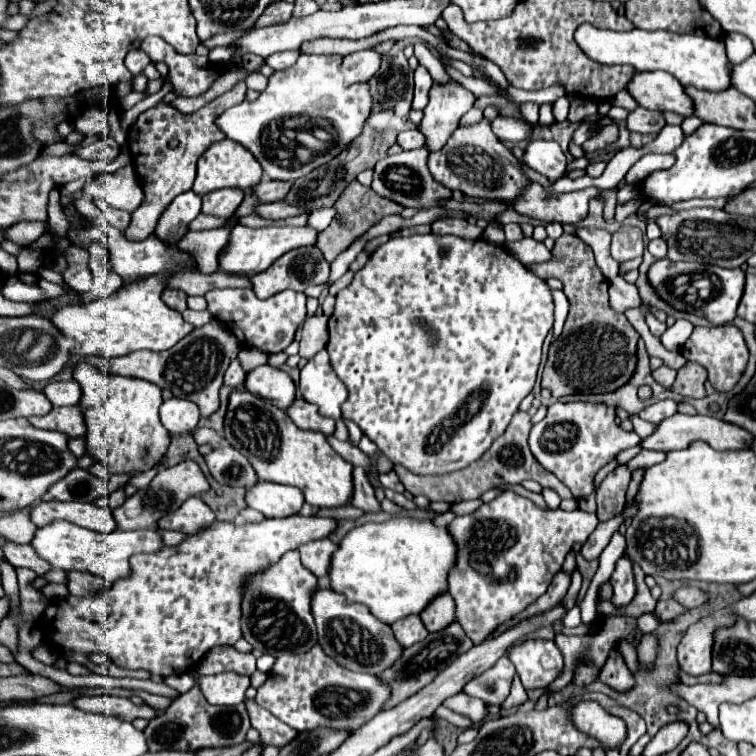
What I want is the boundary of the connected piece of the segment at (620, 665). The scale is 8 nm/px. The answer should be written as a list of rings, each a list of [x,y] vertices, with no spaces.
[[[614,646],[610,650],[608,660],[602,666],[602,670],[600,670],[600,678],[606,684],[610,684],[612,688],[616,688],[616,690],[626,690],[626,688],[634,686],[634,680],[630,676],[630,670],[628,670],[628,666],[626,666],[626,662],[624,662],[618,646]]]

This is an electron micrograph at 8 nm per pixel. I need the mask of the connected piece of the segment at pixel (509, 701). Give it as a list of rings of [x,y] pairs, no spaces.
[[[516,676],[516,678],[514,678],[514,682],[512,682],[512,692],[510,692],[510,696],[504,700],[504,704],[502,704],[500,708],[502,708],[502,710],[510,710],[512,706],[520,706],[520,704],[524,704],[526,700],[528,700],[526,688],[522,686],[520,678]]]

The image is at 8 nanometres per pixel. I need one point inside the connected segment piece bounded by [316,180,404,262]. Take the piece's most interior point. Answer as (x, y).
(359, 208)

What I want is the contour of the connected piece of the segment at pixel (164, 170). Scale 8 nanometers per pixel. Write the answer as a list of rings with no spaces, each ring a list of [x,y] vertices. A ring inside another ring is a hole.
[[[238,82],[232,90],[224,92],[222,96],[214,98],[210,104],[202,106],[194,114],[182,114],[178,108],[174,108],[170,102],[160,100],[156,106],[148,108],[144,114],[138,116],[136,128],[132,126],[128,132],[128,150],[134,160],[134,170],[138,174],[138,180],[144,190],[144,202],[140,208],[132,214],[132,222],[126,228],[124,236],[128,240],[144,240],[148,234],[154,232],[160,214],[164,208],[182,192],[190,190],[196,176],[196,162],[198,158],[210,148],[210,144],[224,140],[224,132],[218,130],[214,120],[230,106],[236,106],[244,100],[246,84]],[[176,138],[180,144],[178,148],[168,148],[168,142]]]

